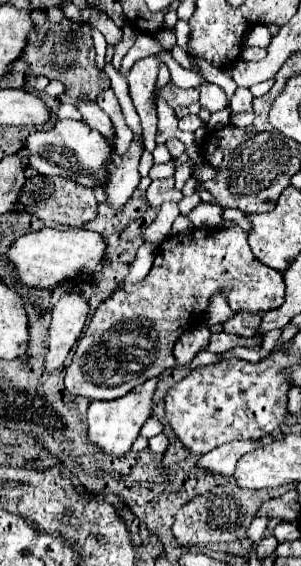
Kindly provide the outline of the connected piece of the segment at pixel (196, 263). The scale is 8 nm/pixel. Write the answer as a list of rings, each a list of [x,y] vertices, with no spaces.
[[[218,226],[218,228],[196,228],[192,234],[176,234],[176,236],[166,238],[166,240],[160,244],[158,252],[156,252],[156,260],[154,260],[154,266],[152,266],[152,270],[148,272],[148,276],[146,276],[144,280],[136,282],[136,284],[122,284],[122,286],[120,286],[116,292],[112,292],[112,296],[106,298],[106,300],[98,306],[98,310],[94,312],[88,330],[86,330],[86,332],[82,334],[82,338],[78,340],[78,350],[76,350],[76,354],[74,354],[72,366],[66,370],[66,388],[68,388],[68,392],[78,394],[78,396],[86,396],[88,400],[116,400],[116,398],[128,394],[128,392],[130,392],[132,388],[136,388],[138,384],[146,382],[148,378],[160,376],[162,372],[174,368],[174,366],[176,366],[174,354],[172,354],[174,342],[180,338],[180,334],[184,334],[184,332],[190,330],[196,322],[202,320],[204,312],[208,310],[210,298],[212,298],[214,294],[218,294],[218,292],[224,294],[224,298],[228,300],[228,304],[230,304],[230,308],[232,308],[234,312],[240,312],[240,310],[244,310],[244,312],[270,312],[270,310],[282,306],[282,302],[284,302],[284,284],[282,284],[282,276],[280,276],[278,272],[274,272],[272,268],[266,268],[266,264],[262,264],[262,262],[252,254],[250,246],[246,244],[246,238],[248,238],[248,234],[246,234],[240,226],[230,226],[230,228],[224,228],[224,226]]]

